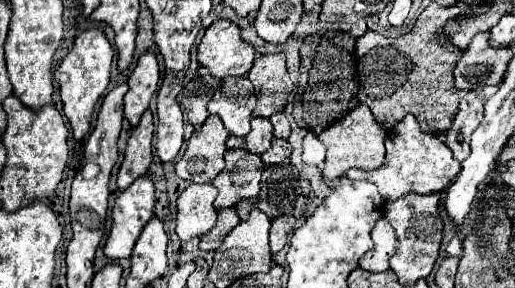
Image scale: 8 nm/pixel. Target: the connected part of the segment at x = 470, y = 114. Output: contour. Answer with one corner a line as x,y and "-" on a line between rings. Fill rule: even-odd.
497,86
489,88
477,88
473,92
467,92
459,102
459,112
453,118
453,124
449,130
445,130
445,146
453,152
453,158
463,162
469,156
469,138
473,130
483,120
483,104
497,92

